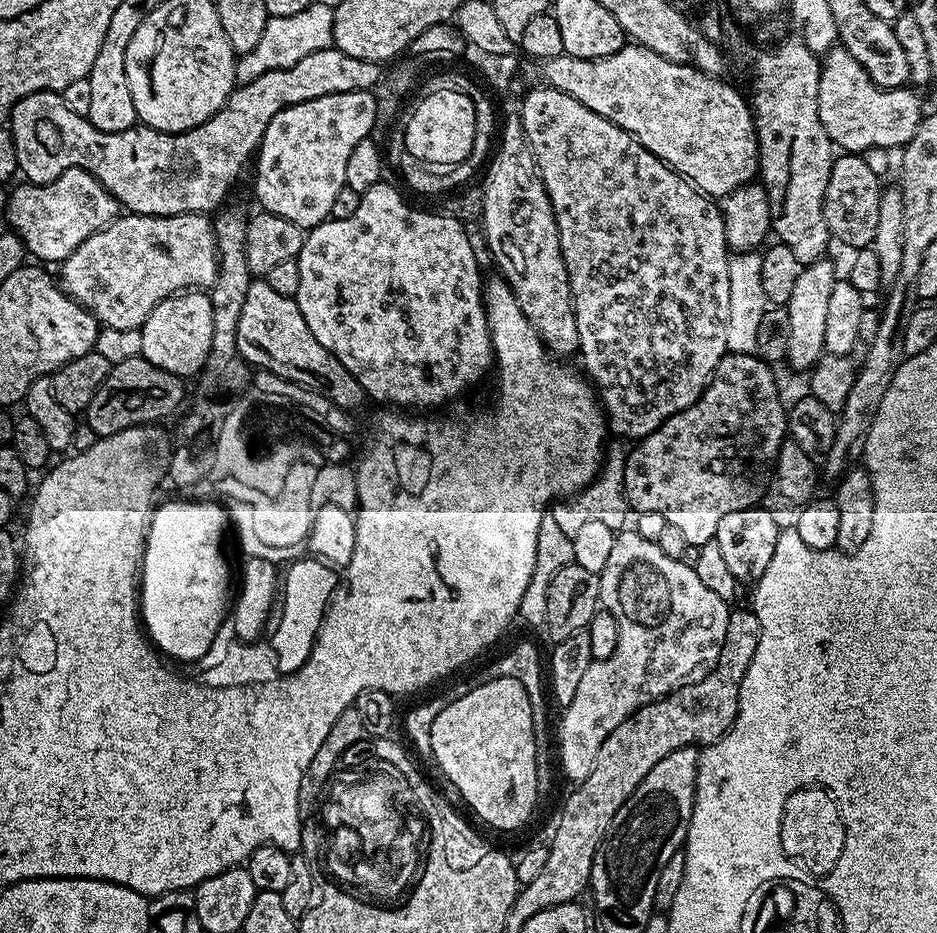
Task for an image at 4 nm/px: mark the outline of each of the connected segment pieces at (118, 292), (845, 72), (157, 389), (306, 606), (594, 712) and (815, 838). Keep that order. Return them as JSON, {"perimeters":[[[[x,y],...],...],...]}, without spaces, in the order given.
{"perimeters":[[[[199,212],[177,216],[117,215],[111,224],[101,232],[90,234],[74,254],[65,258],[58,268],[58,283],[71,300],[78,301],[87,312],[91,312],[105,329],[135,333],[146,318],[150,318],[150,310],[154,310],[158,302],[189,290],[211,289],[220,265],[212,225],[213,221]]],[[[843,46],[823,53],[818,78],[818,118],[837,149],[866,154],[871,148],[903,149],[920,125],[920,96],[911,87],[879,88]]],[[[139,354],[116,360],[110,374],[98,394],[90,398],[86,423],[98,437],[118,434],[118,430],[130,430],[155,425],[163,416],[168,416],[184,400],[185,381],[154,366]]],[[[314,562],[296,564],[290,574],[290,580],[285,584],[288,591],[282,594],[282,616],[272,636],[268,638],[271,648],[276,648],[278,652],[281,675],[297,672],[305,664],[316,641],[317,630],[320,629],[325,610],[336,590],[336,585],[332,583],[332,574]]],[[[624,530],[617,535],[610,559],[606,561],[606,570],[599,573],[601,605],[614,614],[618,622],[618,650],[614,650],[610,658],[593,660],[580,680],[574,702],[563,705],[558,764],[560,768],[564,767],[565,774],[572,782],[586,779],[598,758],[602,742],[606,742],[606,738],[610,738],[610,734],[614,734],[614,730],[626,722],[626,718],[633,716],[642,706],[669,696],[675,688],[689,683],[697,674],[715,668],[722,642],[726,638],[730,611],[729,601],[713,594],[698,578],[693,565],[670,558],[662,552],[657,541],[642,538],[642,534],[634,530]]],[[[809,786],[788,796],[780,816],[779,840],[785,855],[814,876],[831,873],[845,848],[845,824],[831,793],[819,786]]]]}

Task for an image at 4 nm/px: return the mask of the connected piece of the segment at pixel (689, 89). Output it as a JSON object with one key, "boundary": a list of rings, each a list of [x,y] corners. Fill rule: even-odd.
{"boundary":[[[625,42],[614,54],[606,54],[606,58],[574,58],[565,54],[558,58],[550,58],[543,61],[542,68],[544,68],[543,83],[547,87],[554,90],[562,90],[566,94],[570,94],[570,98],[578,98],[578,102],[582,102],[582,106],[587,106],[588,109],[594,110],[594,114],[602,114],[602,118],[614,122],[614,126],[629,132],[639,144],[646,146],[646,150],[650,150],[650,154],[654,154],[664,164],[672,167],[679,176],[683,176],[689,184],[692,184],[705,196],[709,198],[730,196],[734,190],[738,190],[744,184],[751,184],[757,179],[760,171],[760,151],[756,141],[756,124],[752,121],[752,109],[745,93],[743,96],[738,89],[731,88],[728,84],[723,84],[725,81],[721,77],[706,74],[694,66],[670,62],[670,58],[662,58],[662,54],[654,54],[654,50],[646,50],[646,46],[631,42]]]}

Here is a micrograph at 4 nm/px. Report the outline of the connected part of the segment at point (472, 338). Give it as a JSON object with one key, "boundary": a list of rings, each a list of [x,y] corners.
{"boundary":[[[381,182],[370,186],[358,202],[358,210],[350,214],[350,218],[333,220],[331,218],[311,229],[304,237],[304,245],[298,257],[298,294],[296,305],[302,310],[302,318],[306,318],[306,326],[310,326],[310,334],[358,378],[365,393],[376,400],[381,400],[384,406],[404,406],[400,404],[417,404],[420,408],[436,408],[447,400],[463,394],[467,388],[472,388],[484,375],[489,375],[494,364],[492,354],[492,339],[488,333],[488,319],[484,313],[484,293],[482,279],[480,280],[480,264],[476,261],[476,252],[472,249],[472,240],[468,237],[465,221],[454,218],[442,218],[442,214],[425,210],[419,212],[411,208],[400,197],[400,192],[389,182]]]}

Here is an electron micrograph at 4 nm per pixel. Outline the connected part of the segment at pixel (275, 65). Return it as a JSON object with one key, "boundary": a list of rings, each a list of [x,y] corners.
{"boundary":[[[314,2],[302,10],[302,14],[294,14],[291,18],[269,16],[266,30],[262,30],[262,39],[254,45],[254,50],[239,53],[236,62],[237,85],[254,82],[254,78],[262,78],[262,74],[270,74],[270,70],[286,70],[294,66],[294,62],[302,62],[306,54],[333,47],[333,34],[334,8],[331,3]]]}

